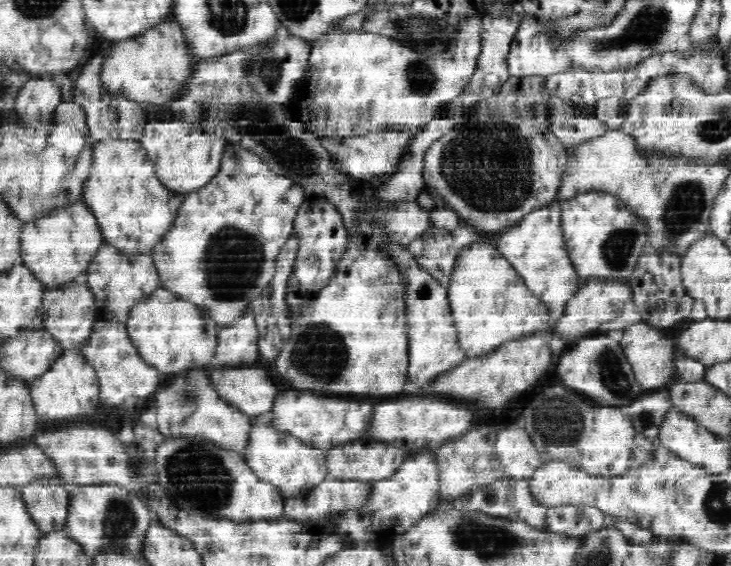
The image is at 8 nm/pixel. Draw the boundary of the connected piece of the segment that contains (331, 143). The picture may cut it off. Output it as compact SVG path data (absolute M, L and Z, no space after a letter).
M384 128L378 132L366 132L366 134L348 134L348 136L323 136L323 145L331 151L339 166L344 172L354 179L364 183L371 183L373 177L390 175L395 170L401 155L408 147L411 133L401 128Z

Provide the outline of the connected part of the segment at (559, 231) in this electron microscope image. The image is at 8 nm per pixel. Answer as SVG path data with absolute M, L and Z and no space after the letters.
M554 199L550 204L526 214L518 226L506 230L496 240L498 244L494 244L514 264L528 289L544 303L552 318L560 318L566 312L568 302L578 294L583 283L566 246L561 212L561 201Z

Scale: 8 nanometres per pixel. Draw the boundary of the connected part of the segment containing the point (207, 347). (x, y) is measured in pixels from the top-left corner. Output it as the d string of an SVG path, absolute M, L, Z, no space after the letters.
M160 284L150 295L143 295L135 306L130 307L126 326L127 334L141 351L142 358L157 366L164 377L186 368L209 367L214 358L218 324L202 306Z

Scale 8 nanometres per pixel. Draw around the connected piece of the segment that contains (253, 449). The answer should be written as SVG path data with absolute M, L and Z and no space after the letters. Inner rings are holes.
M263 412L262 420L254 422L248 432L244 455L248 466L264 481L271 482L281 491L283 497L302 495L309 486L318 484L325 479L327 474L327 451L313 443L306 443L296 434L282 430L277 426L277 412ZM267 415L267 418L266 418Z

